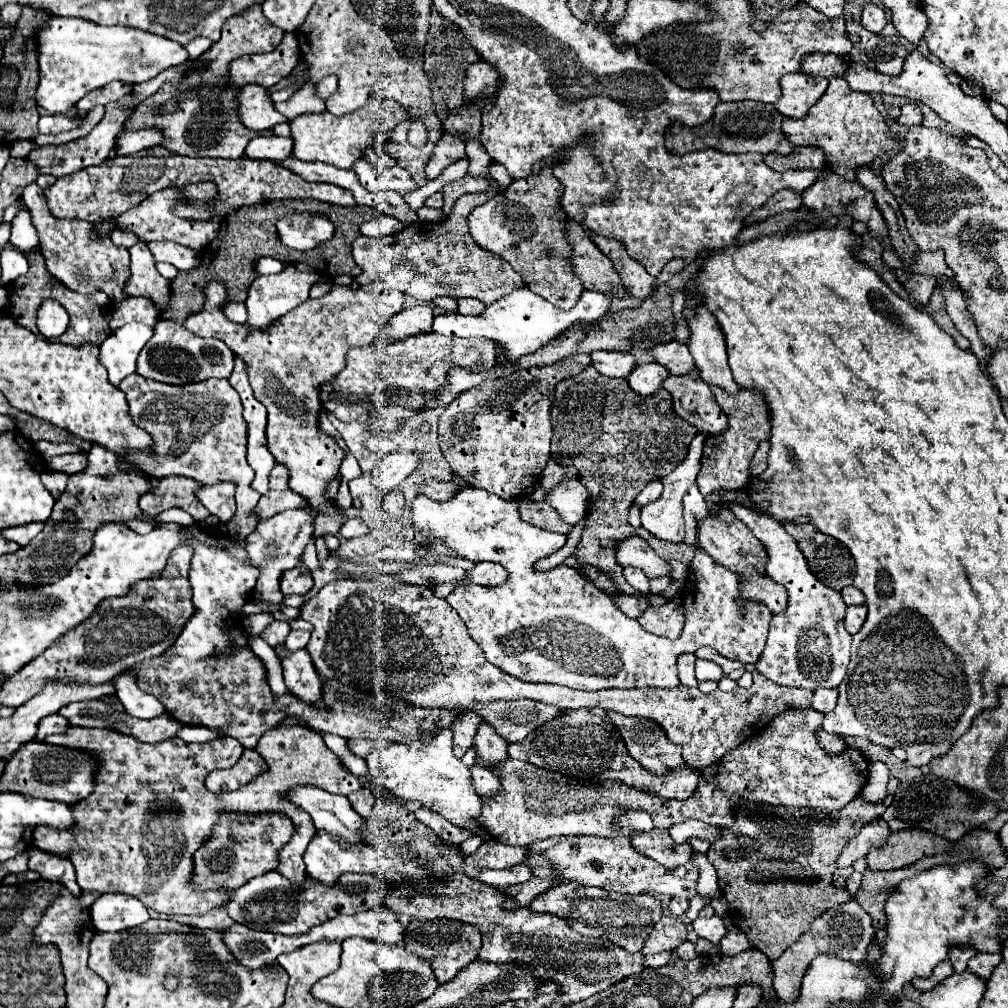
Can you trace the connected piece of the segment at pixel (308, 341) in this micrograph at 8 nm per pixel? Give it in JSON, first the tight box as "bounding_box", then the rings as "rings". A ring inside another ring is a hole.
{"bounding_box":[184,282,404,518],"rings":[[[208,282],[204,288],[206,294],[206,308],[200,314],[194,314],[184,322],[188,330],[192,330],[196,336],[202,338],[220,338],[240,360],[244,360],[246,370],[248,370],[248,380],[250,386],[256,394],[256,398],[266,406],[268,410],[268,450],[272,452],[274,458],[280,458],[290,470],[292,470],[292,480],[290,480],[290,490],[302,494],[322,516],[332,516],[340,518],[336,512],[336,504],[332,500],[324,498],[324,486],[334,478],[340,470],[344,452],[338,448],[336,440],[328,434],[324,434],[318,428],[318,410],[320,410],[320,388],[336,378],[340,370],[346,366],[346,352],[350,348],[360,348],[368,346],[374,342],[374,338],[382,332],[384,324],[402,310],[404,296],[400,292],[364,292],[364,290],[352,290],[350,286],[332,286],[328,294],[324,294],[318,300],[308,300],[300,304],[292,314],[286,314],[272,326],[272,330],[260,332],[260,330],[248,330],[244,324],[234,324],[226,320],[224,312],[220,310],[220,304],[226,300],[226,290],[220,282]]]}

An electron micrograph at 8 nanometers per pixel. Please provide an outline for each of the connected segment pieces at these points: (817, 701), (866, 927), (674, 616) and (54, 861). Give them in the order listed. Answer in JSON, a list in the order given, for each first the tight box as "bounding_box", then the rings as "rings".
[{"bounding_box":[812,688,838,712],"rings":[[[818,688],[818,690],[814,690],[812,708],[814,708],[816,712],[830,712],[830,710],[834,710],[836,700],[838,700],[838,690]]]},{"bounding_box":[772,900,876,1004],"rings":[[[850,900],[850,902],[846,902],[838,908],[826,910],[820,918],[816,918],[810,924],[810,928],[812,930],[802,934],[800,940],[796,940],[778,960],[772,962],[774,990],[776,990],[776,996],[784,1004],[792,1004],[792,1002],[798,1000],[802,978],[804,978],[806,970],[810,968],[810,962],[818,954],[828,954],[828,956],[836,956],[840,960],[850,960],[854,964],[862,964],[864,958],[866,958],[866,948],[868,948],[870,940],[876,936],[876,930],[872,928],[872,922],[870,922],[868,914],[860,908],[860,904],[856,900]]]},{"bounding_box":[638,598,684,640],"rings":[[[676,598],[676,600],[662,604],[662,606],[650,606],[650,610],[646,610],[644,616],[638,618],[638,622],[646,632],[676,640],[682,632],[682,626],[684,626],[682,600]]]},{"bounding_box":[28,846,80,894],"rings":[[[36,846],[28,848],[28,870],[36,870],[44,880],[58,882],[64,888],[68,888],[72,894],[80,892],[80,886],[76,886],[76,874],[74,866],[68,858],[58,858],[54,854],[42,852]]]}]

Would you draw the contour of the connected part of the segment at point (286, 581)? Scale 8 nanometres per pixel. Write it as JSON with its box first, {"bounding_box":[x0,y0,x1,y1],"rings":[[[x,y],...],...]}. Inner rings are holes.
{"bounding_box":[280,568,314,594],"rings":[[[292,568],[282,576],[280,588],[282,594],[308,594],[314,586],[314,578],[310,574],[310,570],[300,570],[300,568]]]}

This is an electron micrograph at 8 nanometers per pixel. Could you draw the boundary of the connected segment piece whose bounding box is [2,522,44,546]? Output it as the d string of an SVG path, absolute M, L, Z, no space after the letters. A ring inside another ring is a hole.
M32 522L32 524L24 524L24 526L6 528L6 530L2 532L2 536L4 536L6 540L12 540L12 542L20 544L20 546L26 546L36 534L40 534L42 528L44 528L42 522Z

